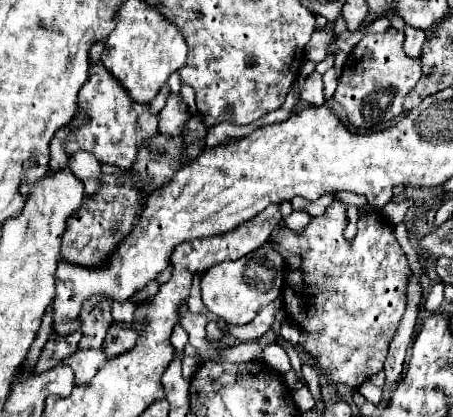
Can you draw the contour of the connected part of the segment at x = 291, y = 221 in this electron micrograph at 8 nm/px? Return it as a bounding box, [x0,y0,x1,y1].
[283,211,311,231]

